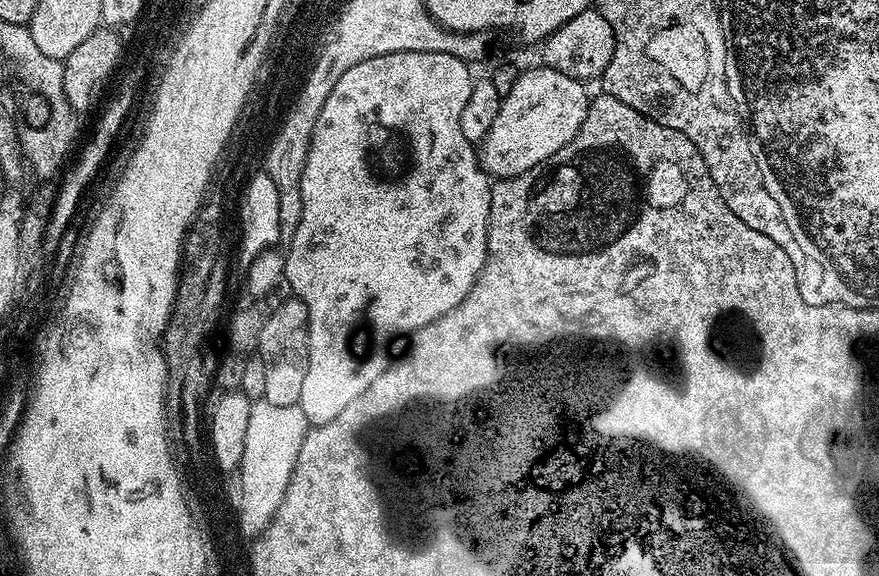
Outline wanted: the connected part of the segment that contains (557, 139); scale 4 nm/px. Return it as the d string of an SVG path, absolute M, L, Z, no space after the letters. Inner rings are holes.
M537 66L527 72L521 71L519 78L510 89L510 94L503 96L498 110L498 118L494 118L494 126L490 126L490 134L481 140L478 145L478 159L481 168L492 178L503 178L505 176L517 176L542 162L546 162L566 142L578 134L582 122L588 113L590 103L590 92L587 92L585 81L570 78L570 74L562 74L553 68Z

